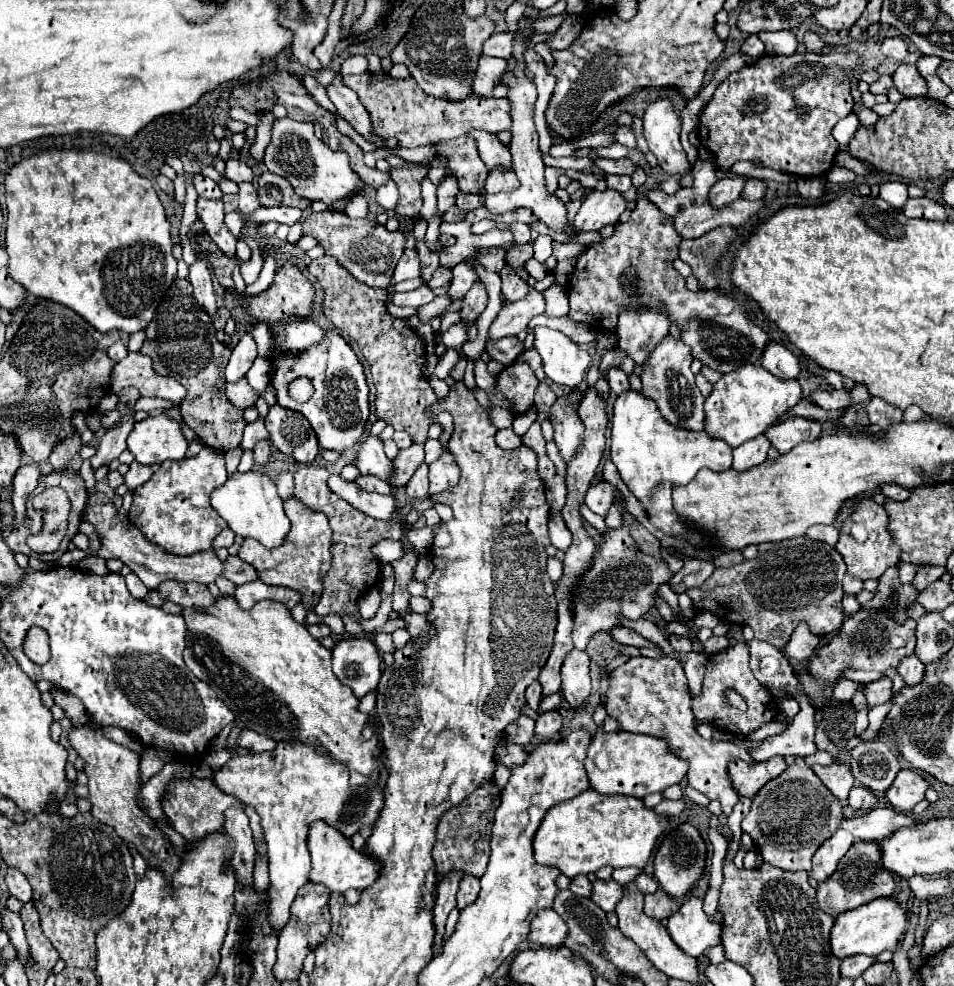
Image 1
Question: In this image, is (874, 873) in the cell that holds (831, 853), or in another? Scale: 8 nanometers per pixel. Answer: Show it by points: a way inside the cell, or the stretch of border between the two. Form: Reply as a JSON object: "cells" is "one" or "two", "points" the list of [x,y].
{"cells":"two","points":[[819,883],[824,882],[824,880],[827,880],[834,874],[840,860],[856,842]]}

